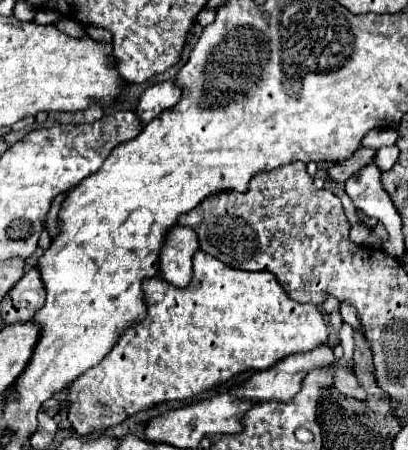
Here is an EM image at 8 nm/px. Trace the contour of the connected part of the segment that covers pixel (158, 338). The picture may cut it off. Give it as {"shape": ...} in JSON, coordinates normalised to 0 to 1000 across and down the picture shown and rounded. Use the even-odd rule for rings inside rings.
{"shape":[[[495,556],[475,564],[471,582],[475,609],[456,640],[422,636],[392,613],[358,618],[348,627],[358,671],[353,711],[309,729],[294,742],[284,769],[255,791],[255,800],[172,853],[152,907],[162,911],[162,924],[191,964],[230,964],[377,898],[412,889],[456,889],[539,849],[564,844],[588,827],[662,818],[696,791],[755,782],[804,760],[804,733],[789,689],[770,676],[735,676],[711,667],[706,653],[691,649],[676,613],[667,613],[662,604],[578,600]]]}

